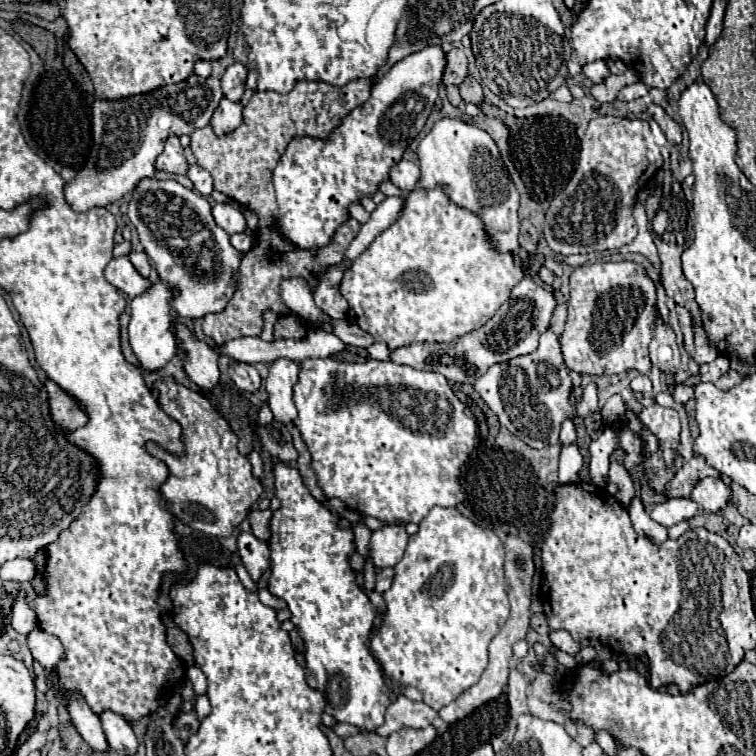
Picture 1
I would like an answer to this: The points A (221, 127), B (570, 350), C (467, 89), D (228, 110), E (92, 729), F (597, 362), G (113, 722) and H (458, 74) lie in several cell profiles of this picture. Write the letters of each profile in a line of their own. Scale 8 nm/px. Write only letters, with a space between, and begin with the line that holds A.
A D
B F
C
E
G
H

